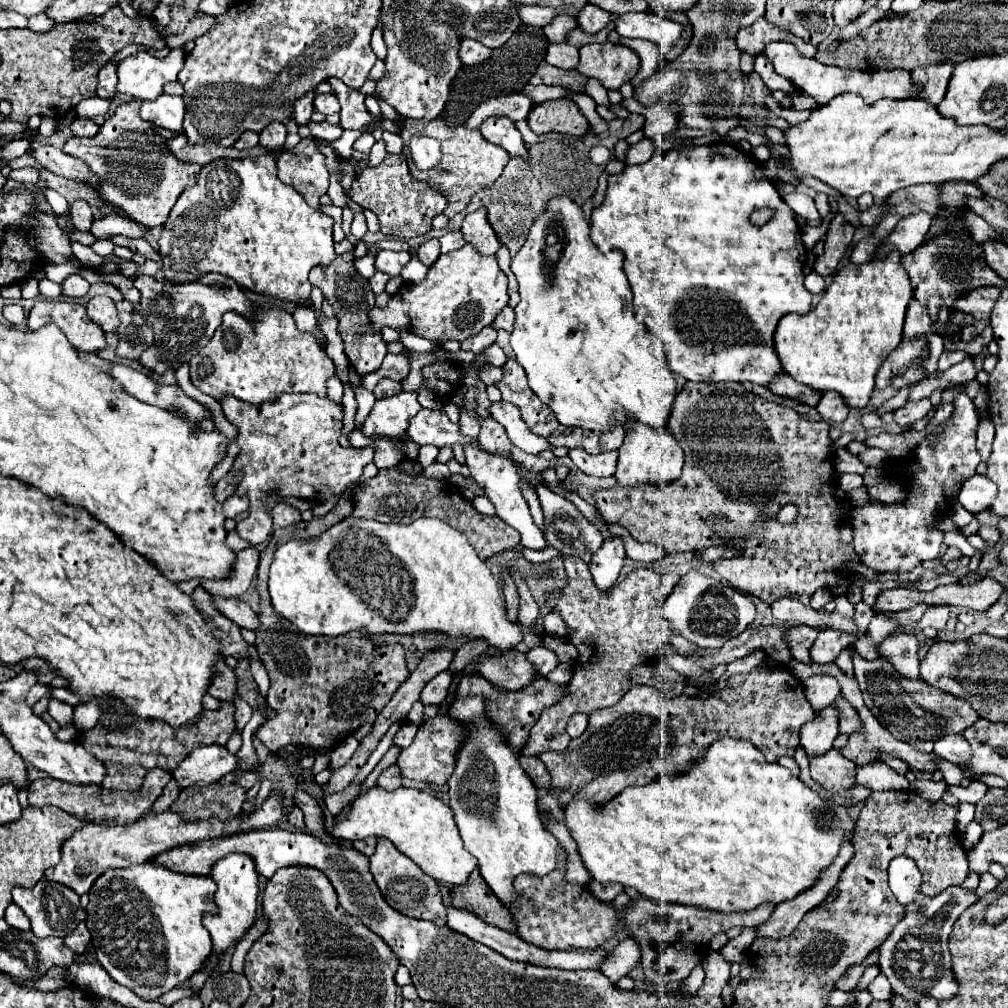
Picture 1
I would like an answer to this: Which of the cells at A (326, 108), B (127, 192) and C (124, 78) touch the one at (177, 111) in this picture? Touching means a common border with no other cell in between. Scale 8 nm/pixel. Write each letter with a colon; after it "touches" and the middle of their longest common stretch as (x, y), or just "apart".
A: apart
B: touches (141, 117)
C: touches (152, 99)

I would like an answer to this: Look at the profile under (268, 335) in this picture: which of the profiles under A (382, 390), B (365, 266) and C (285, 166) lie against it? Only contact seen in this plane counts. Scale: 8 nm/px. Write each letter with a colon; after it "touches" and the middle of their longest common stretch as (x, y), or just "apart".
A: apart
B: apart
C: apart

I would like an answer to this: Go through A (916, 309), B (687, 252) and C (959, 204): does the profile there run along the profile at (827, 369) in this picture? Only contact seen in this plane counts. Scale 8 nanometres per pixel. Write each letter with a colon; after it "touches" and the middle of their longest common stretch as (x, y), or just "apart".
A: touches (905, 316)
B: touches (773, 336)
C: touches (909, 276)

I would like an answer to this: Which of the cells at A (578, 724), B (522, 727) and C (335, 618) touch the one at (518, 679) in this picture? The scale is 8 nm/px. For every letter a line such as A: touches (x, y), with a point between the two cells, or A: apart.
A: apart
B: touches (521, 688)
C: touches (507, 653)

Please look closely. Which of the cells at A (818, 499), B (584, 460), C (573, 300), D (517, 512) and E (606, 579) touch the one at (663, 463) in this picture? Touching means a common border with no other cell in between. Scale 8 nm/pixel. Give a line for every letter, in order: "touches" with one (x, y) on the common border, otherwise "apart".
A: touches (668, 483)
B: touches (616, 462)
C: touches (645, 425)
D: apart
E: apart

